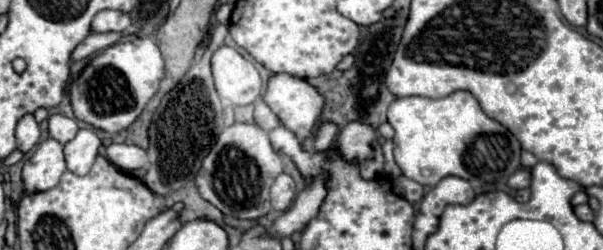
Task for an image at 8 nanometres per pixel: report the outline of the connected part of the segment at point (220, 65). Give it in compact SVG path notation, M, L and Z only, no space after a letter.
M221 46L211 56L211 70L217 94L237 106L247 106L261 94L261 76L251 60L231 46Z

